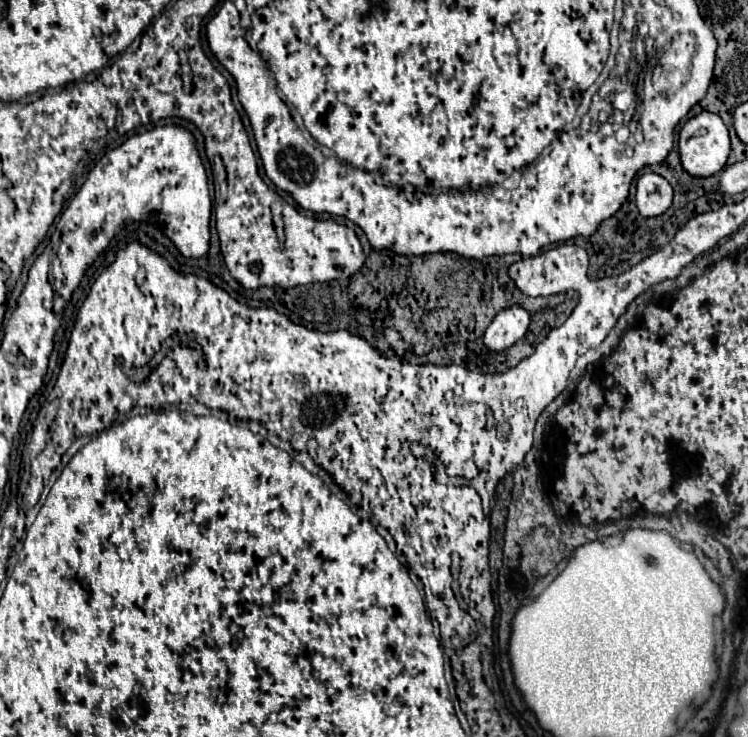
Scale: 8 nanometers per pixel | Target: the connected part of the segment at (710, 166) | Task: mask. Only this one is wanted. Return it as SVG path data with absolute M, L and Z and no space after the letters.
M703 110L701 114L689 118L683 124L683 128L679 130L681 164L691 176L713 176L715 172L719 172L727 162L729 150L731 150L731 144L729 144L727 126L723 124L723 120L717 114L713 114L709 110Z

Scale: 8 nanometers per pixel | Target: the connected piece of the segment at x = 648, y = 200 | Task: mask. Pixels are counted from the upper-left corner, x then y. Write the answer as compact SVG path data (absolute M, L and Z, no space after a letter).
M655 172L639 176L635 204L641 216L649 218L663 214L671 206L671 200L673 200L673 188L663 176Z

